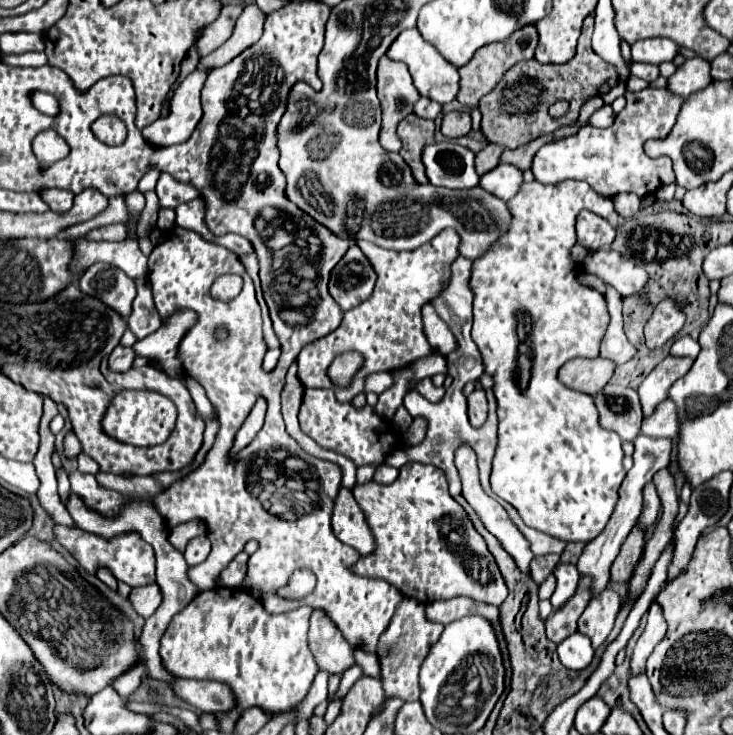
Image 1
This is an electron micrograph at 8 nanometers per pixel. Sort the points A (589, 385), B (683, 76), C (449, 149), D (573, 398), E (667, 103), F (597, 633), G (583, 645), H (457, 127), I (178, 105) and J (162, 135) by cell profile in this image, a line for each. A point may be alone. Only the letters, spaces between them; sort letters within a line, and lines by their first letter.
A
B
C
D
E
F
G
H
I J

